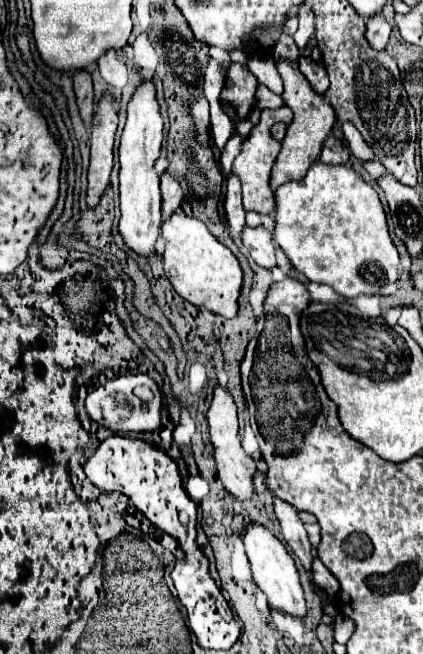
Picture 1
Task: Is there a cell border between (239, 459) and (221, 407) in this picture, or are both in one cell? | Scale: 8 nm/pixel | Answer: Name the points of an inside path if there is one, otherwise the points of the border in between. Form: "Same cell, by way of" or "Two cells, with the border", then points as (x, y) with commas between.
Same cell, by way of (225, 433)

